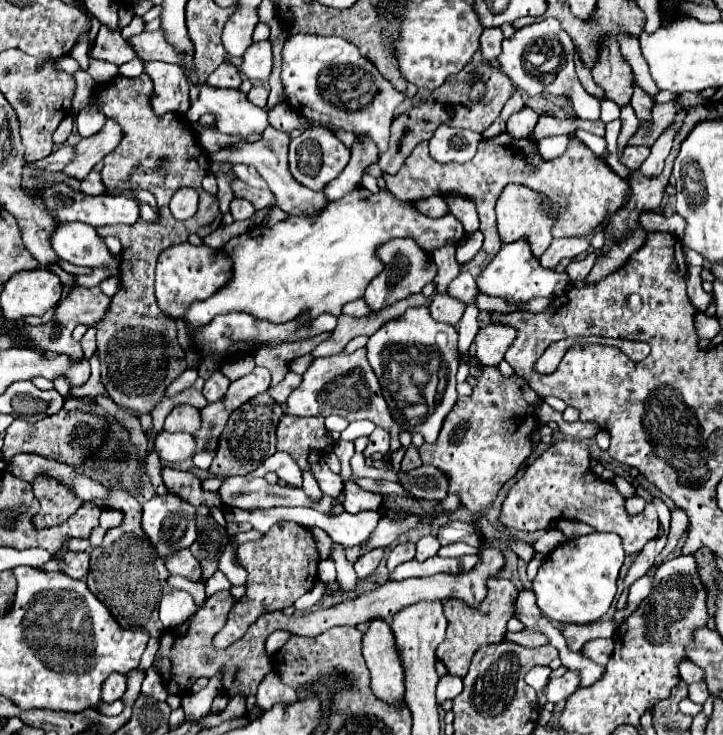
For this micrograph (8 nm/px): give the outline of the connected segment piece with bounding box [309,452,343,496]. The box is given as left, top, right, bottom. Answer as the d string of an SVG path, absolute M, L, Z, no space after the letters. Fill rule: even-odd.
M311 452L311 454L309 454L309 464L311 464L311 472L313 472L313 476L317 478L319 488L321 488L323 494L337 496L337 494L343 490L343 478L341 478L341 476L335 476L335 474L327 468L321 452Z

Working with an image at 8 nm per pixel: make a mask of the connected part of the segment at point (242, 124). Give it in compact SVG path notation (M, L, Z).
M201 84L201 92L199 92L199 100L195 104L191 104L187 111L186 117L190 123L198 121L201 114L213 114L215 116L215 126L219 132L229 134L229 136L241 136L247 138L251 134L263 134L263 130L269 126L269 114L265 108L253 106L247 100L247 94L243 94L241 90L225 90L225 88L211 88L207 84Z

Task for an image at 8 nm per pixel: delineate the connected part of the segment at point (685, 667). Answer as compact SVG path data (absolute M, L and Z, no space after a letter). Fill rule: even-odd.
M683 660L681 662L681 678L687 682L687 684L693 684L693 682L705 682L705 670L701 670L699 666L695 666L691 660Z

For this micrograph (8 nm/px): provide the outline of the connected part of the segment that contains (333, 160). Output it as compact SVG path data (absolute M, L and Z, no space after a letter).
M305 128L301 136L293 138L289 144L289 170L293 178L311 188L311 190L323 190L325 184L335 180L343 168L349 162L351 152L343 146L343 142L327 128Z

